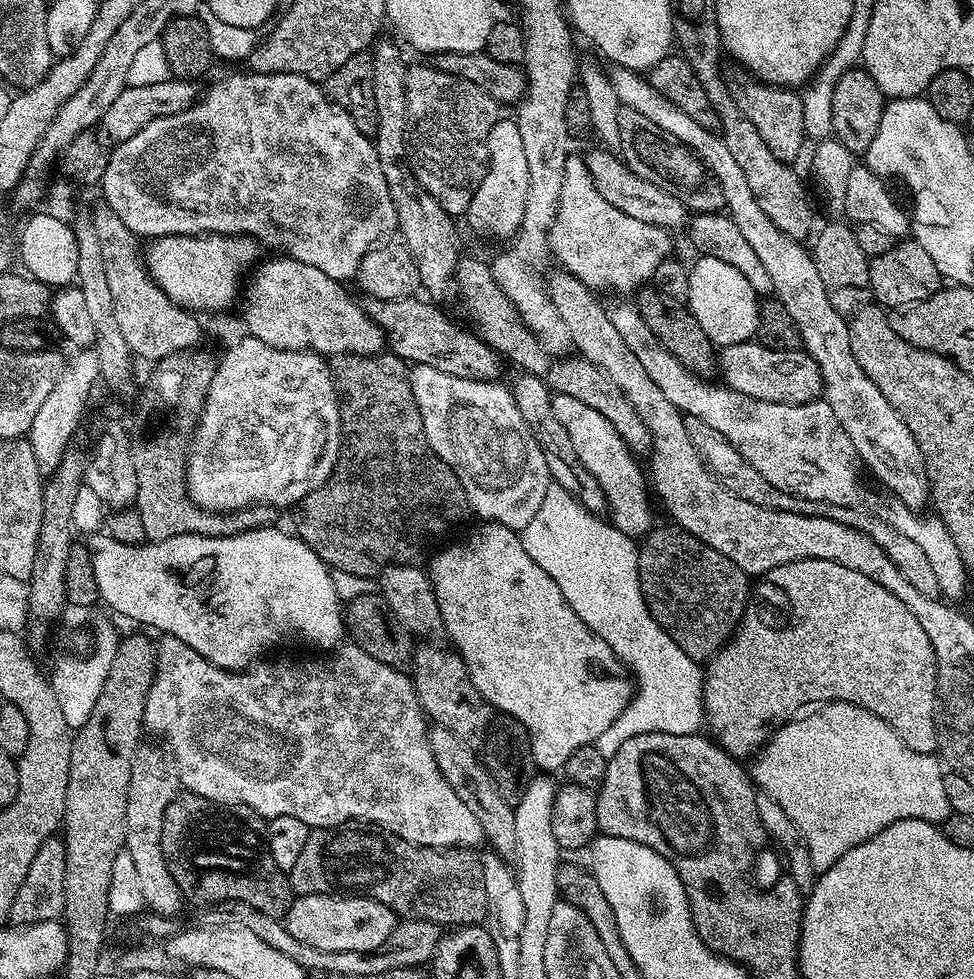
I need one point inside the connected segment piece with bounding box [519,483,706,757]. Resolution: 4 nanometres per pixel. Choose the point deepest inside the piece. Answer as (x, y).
(596, 566)

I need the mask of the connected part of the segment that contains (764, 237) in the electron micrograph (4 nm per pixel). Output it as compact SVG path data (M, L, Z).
M616 66L611 69L610 79L614 86L614 94L618 94L623 107L638 110L640 114L650 118L650 122L654 122L656 126L662 126L662 130L666 130L678 142L688 145L699 156L705 169L711 175L712 172L716 175L716 180L720 183L720 192L724 195L724 204L728 207L725 208L726 214L734 222L734 226L738 226L738 230L742 230L742 238L746 238L746 242L750 242L750 247L754 249L754 254L758 254L762 266L766 266L766 270L770 270L772 292L775 299L780 300L782 306L786 306L786 314L790 314L790 318L794 318L794 326L800 332L803 351L812 356L816 365L820 367L823 399L827 400L828 405L834 410L834 418L838 418L842 430L846 430L856 455L860 457L861 465L867 471L869 468L876 475L877 482L885 484L896 495L893 497L899 503L913 510L923 509L923 504L929 503L930 489L926 466L922 462L922 450L918 450L918 442L914 442L914 434L910 434L910 426L906 426L906 422L902 422L898 410L894 410L894 406L890 406L890 402L886 402L886 398L882 398L882 390L878 390L878 386L874 386L874 382L870 382L870 378L866 378L862 366L858 366L858 361L854 358L854 350L850 350L848 320L845 313L834 310L834 306L830 306L830 298L826 298L826 286L822 286L822 277L818 275L818 266L812 260L811 251L801 241L790 238L785 232L778 230L778 226L774 226L774 222L770 222L770 218L766 218L766 214L758 206L758 200L754 198L754 192L746 183L746 174L742 174L742 166L738 166L734 154L730 154L726 142L717 133L698 126L698 122L694 122L694 118L690 118L690 114L682 114L682 110L678 110L678 106L674 102L670 102L662 94L658 94L658 90L654 90L654 86L650 86L639 71Z

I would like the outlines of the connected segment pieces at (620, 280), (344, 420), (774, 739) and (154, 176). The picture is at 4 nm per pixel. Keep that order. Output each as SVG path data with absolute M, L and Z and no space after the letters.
M569 155L564 164L558 214L548 228L546 245L563 271L578 277L590 289L609 288L612 292L632 294L651 281L658 262L669 259L672 240L668 236L671 235L663 228L622 214L596 188L587 159L583 155Z
M385 350L374 356L359 356L346 352L343 356L331 357L330 367L332 369L332 381L336 383L336 394L340 398L340 424L344 427L342 455L340 463L336 465L328 483L323 484L318 490L306 494L306 498L300 500L295 509L297 512L294 532L304 541L306 546L310 546L310 550L314 550L314 554L318 554L318 558L324 560L329 569L335 570L337 573L339 573L338 571L345 572L348 576L372 576L372 578L376 578L389 564L411 564L419 561L418 558L423 554L424 547L435 536L442 535L451 524L456 524L464 515L469 515L468 495L464 492L462 482L456 477L452 467L446 462L442 462L442 458L438 458L438 454L426 438L426 430L422 426L422 414L418 410L418 402L414 402L412 373L403 358L396 356L391 350Z
M846 702L821 704L804 715L789 720L768 739L755 757L756 765L751 765L750 775L770 798L774 798L774 802L778 802L778 806L782 806L782 810L786 810L790 822L798 826L810 850L807 863L816 867L817 873L830 870L846 850L854 850L854 846L874 838L874 834L894 822L925 820L939 825L952 815L950 802L946 802L945 769L941 761L935 755L910 750L892 727L882 722L882 718Z
M251 70L236 72L225 80L220 80L208 93L201 95L195 104L178 114L170 114L170 118L158 118L134 138L126 138L126 142L115 145L104 168L102 189L103 203L138 238L155 238L158 236L250 236L265 249L273 248L273 253L289 256L291 260L306 262L306 266L315 266L322 274L330 274L330 278L348 282L355 277L358 266L365 254L381 240L391 237L397 231L394 202L390 202L390 190L386 190L386 178L382 178L382 166L378 162L376 145L342 110L324 95L324 89L319 83L308 80L296 73L262 73Z

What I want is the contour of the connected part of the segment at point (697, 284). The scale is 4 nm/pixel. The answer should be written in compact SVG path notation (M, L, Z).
M700 256L697 261L696 268L694 264L690 271L686 307L698 318L698 326L702 326L706 338L720 348L753 339L760 317L760 300L750 282L746 282L746 278L742 278L734 266L718 262L718 258Z

